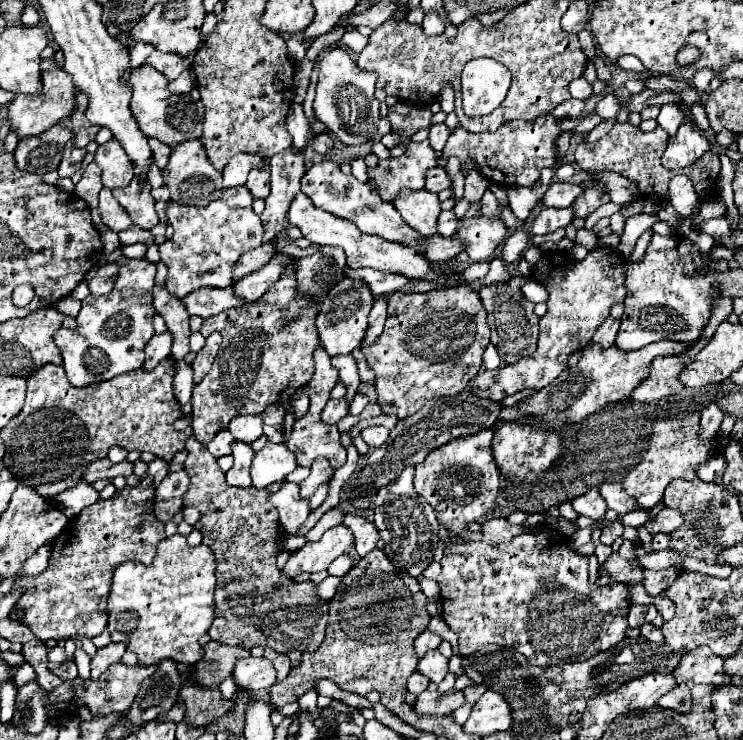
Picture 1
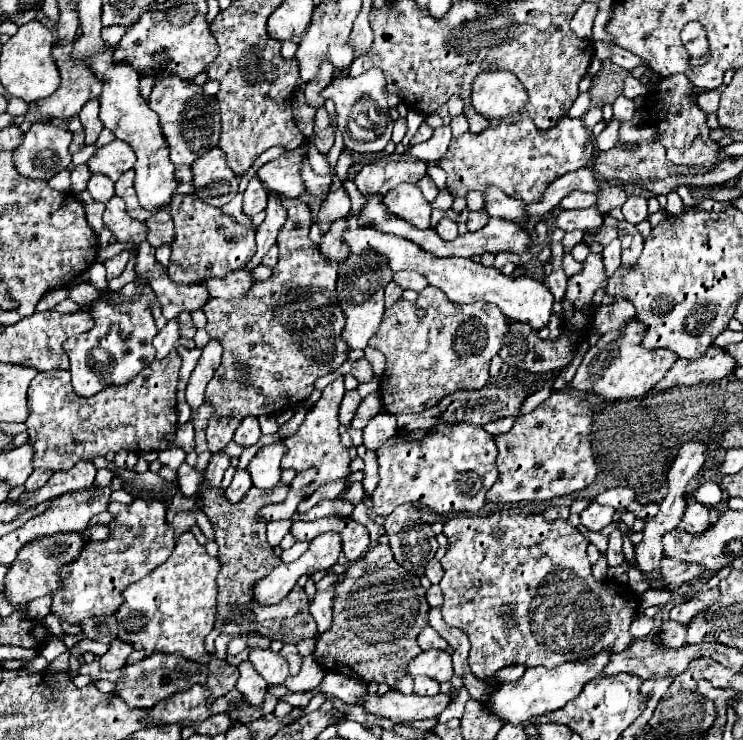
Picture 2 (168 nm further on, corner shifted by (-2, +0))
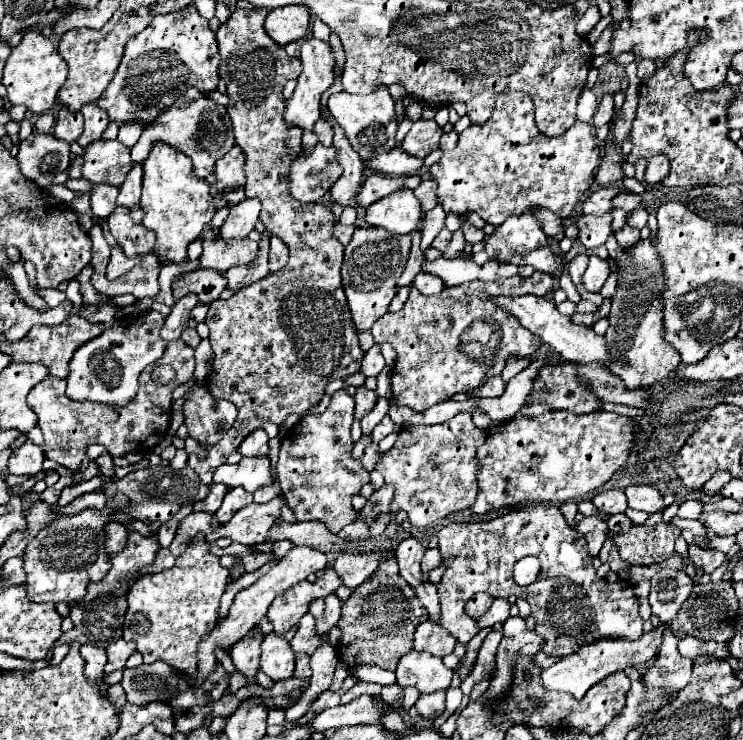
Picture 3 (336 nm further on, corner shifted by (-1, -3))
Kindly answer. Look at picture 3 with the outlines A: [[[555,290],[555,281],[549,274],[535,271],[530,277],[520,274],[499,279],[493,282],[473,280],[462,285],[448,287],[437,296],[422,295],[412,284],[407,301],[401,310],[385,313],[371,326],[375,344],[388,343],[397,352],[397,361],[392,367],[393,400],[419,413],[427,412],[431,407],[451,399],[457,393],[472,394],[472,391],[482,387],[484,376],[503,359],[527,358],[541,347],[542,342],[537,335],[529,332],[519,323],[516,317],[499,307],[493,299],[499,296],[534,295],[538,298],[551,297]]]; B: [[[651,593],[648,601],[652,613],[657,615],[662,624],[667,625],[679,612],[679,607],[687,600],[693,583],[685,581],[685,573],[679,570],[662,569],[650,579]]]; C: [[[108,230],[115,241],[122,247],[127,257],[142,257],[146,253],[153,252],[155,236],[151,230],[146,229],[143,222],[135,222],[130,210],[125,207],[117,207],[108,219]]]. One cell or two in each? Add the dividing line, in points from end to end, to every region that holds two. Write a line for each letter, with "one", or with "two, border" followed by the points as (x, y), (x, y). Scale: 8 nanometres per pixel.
A: one
B: one
C: one

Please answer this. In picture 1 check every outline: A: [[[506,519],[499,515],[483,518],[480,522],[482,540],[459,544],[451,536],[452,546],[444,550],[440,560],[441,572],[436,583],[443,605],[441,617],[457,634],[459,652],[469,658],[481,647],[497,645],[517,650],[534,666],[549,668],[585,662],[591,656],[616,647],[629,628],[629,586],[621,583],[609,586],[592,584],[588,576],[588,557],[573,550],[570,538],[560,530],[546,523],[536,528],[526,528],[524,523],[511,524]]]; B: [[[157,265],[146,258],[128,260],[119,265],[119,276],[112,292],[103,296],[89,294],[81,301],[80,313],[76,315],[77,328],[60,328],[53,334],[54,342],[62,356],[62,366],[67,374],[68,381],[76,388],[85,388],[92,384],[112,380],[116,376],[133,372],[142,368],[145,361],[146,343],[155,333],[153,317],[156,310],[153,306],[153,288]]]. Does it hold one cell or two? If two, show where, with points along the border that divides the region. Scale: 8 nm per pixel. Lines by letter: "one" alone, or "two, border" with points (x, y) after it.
A: one
B: one

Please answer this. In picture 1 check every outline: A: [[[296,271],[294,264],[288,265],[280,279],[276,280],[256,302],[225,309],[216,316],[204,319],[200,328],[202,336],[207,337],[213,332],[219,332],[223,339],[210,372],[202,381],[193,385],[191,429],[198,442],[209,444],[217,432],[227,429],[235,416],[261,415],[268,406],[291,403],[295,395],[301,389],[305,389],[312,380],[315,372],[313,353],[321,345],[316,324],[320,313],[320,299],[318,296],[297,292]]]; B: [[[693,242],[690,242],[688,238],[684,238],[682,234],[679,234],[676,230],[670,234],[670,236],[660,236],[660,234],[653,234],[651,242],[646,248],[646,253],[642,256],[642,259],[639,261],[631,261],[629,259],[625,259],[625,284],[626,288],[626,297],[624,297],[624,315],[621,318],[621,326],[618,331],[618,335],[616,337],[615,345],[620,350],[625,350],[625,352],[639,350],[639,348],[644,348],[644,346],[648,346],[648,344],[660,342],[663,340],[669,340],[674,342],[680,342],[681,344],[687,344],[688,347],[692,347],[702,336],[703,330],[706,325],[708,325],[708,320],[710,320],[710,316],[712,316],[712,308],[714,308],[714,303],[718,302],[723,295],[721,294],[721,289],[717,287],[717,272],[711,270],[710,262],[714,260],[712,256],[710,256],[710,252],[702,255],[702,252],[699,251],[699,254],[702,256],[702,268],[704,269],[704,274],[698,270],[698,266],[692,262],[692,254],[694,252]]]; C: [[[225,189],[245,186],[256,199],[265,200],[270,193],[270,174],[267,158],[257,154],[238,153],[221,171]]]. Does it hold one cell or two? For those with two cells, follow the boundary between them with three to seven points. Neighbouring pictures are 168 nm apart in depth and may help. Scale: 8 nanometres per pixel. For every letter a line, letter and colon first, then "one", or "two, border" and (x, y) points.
A: one
B: one
C: two, border (266, 160), (263, 167), (254, 167), (247, 174), (245, 185)

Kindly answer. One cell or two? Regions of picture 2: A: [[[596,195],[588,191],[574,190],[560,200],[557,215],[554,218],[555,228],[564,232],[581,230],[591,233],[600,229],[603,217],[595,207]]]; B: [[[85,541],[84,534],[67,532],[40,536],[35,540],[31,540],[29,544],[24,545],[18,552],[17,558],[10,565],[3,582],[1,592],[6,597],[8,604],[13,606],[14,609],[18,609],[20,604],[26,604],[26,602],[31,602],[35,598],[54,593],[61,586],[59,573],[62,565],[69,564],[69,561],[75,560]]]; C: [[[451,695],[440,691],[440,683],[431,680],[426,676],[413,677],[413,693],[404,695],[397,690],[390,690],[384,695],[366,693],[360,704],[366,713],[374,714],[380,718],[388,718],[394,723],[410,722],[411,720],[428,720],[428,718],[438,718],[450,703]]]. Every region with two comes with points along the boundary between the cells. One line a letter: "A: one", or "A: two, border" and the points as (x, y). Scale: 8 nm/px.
A: two, border (594, 207), (576, 208), (558, 210)
B: one
C: two, border (440, 692), (429, 696), (413, 693)

